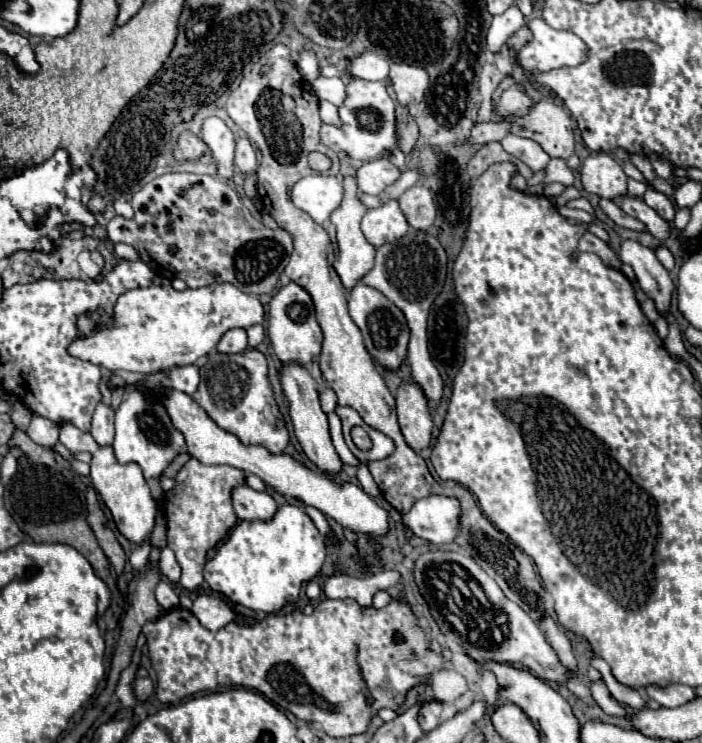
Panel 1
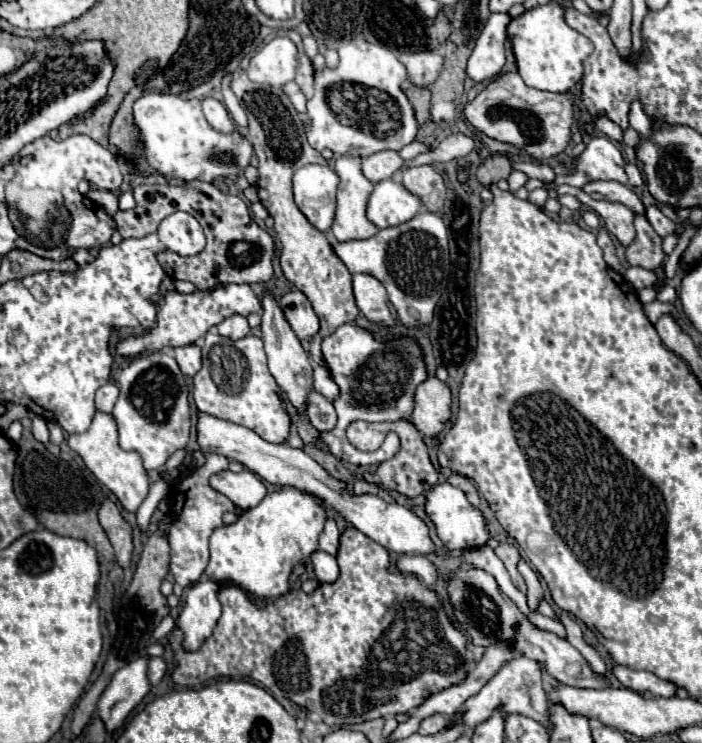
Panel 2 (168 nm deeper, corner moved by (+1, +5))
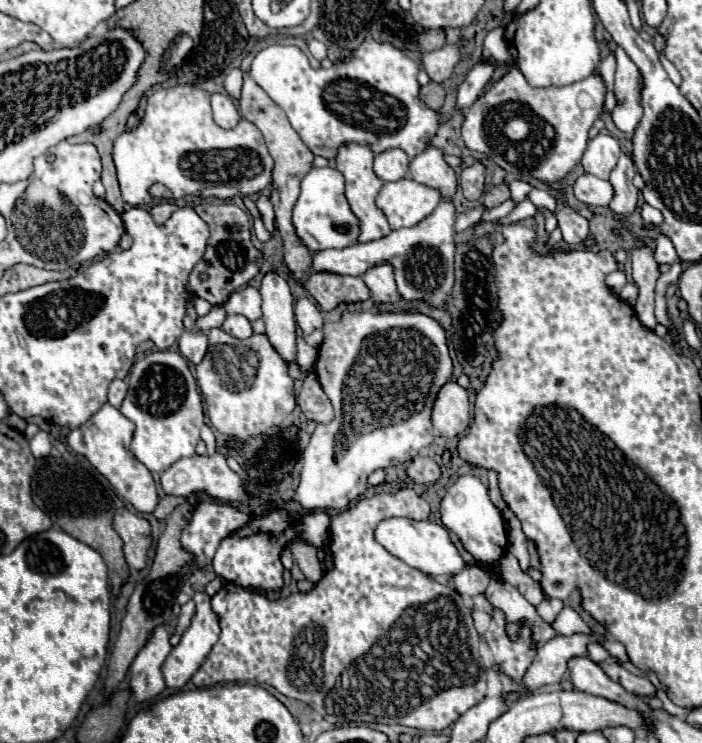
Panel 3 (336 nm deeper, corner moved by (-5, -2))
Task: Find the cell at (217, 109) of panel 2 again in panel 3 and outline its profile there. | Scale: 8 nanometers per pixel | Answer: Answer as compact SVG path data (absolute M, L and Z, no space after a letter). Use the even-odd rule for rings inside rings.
M212 94L212 112L222 128L234 128L240 120L240 112L228 94Z

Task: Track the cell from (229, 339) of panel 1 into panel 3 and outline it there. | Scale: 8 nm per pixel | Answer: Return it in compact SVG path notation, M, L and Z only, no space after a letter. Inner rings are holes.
M230 314L230 316L226 316L226 320L222 324L222 330L228 332L228 334L232 334L232 336L236 336L236 338L240 338L240 340L252 336L250 320L246 316L242 316L242 314Z

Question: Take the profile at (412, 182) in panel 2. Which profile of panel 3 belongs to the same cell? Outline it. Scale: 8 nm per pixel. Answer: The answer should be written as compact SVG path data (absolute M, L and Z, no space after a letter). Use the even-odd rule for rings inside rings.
M428 146L410 160L410 178L432 188L440 188L444 198L454 196L458 184L456 172L448 166L442 150L436 146Z

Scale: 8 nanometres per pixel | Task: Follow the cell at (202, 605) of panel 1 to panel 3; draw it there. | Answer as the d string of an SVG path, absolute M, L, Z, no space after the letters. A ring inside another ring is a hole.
M196 592L192 596L192 600L196 602L196 616L192 618L190 628L182 634L180 642L172 648L172 652L168 654L168 658L162 664L162 674L164 674L166 686L170 686L170 688L182 688L192 678L192 674L200 668L200 664L204 662L204 658L212 650L212 646L216 644L218 634L220 634L218 620L216 620L216 616L212 616L212 608L208 608L210 596L206 592Z

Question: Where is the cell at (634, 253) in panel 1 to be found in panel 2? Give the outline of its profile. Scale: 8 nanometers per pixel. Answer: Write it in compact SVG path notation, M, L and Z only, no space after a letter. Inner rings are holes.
M567 184L561 185L557 189L558 195L571 194L580 199L580 203L588 205L592 211L596 211L604 223L606 223L606 231L610 235L614 235L624 247L628 247L634 239L636 239L636 231L632 225L634 213L630 209L626 209L624 205L618 203L610 203L610 201L594 201L590 199L582 189L572 187Z

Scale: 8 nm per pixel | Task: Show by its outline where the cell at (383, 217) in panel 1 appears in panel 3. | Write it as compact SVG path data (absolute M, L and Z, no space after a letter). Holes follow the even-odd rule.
M400 178L382 186L376 204L386 214L390 228L396 230L422 222L436 210L440 200L440 190L414 182L412 178Z

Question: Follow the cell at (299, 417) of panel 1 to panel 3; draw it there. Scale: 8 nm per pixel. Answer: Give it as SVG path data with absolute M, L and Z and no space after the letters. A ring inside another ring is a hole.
M266 272L260 284L262 312L266 322L266 336L270 344L290 362L290 376L300 378L296 364L296 320L294 320L294 298L290 286L276 272Z

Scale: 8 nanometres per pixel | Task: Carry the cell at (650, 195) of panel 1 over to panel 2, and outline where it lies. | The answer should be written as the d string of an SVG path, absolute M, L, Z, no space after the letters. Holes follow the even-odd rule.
M652 203L652 205L646 209L646 217L648 217L650 225L656 229L656 233L658 233L660 237L666 237L666 235L670 235L670 233L674 231L674 221L670 221L656 203Z

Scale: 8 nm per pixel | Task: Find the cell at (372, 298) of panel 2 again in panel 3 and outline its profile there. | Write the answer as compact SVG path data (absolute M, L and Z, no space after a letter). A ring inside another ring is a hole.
M382 262L372 266L362 274L362 280L368 284L370 294L376 302L398 302L400 294L394 280L394 268L390 262Z

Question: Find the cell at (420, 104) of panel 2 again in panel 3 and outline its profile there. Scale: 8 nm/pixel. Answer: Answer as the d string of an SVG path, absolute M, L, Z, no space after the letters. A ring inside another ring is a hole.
M428 82L426 86L422 86L420 88L420 96L422 96L422 100L430 106L430 108L436 108L436 110L440 110L440 106L444 104L444 88L442 88L442 84L438 84L438 82Z

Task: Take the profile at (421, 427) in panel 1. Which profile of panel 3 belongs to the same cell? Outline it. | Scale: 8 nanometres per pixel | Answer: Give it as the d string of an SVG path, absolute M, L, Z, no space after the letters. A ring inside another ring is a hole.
M450 380L438 392L434 412L432 412L432 426L444 438L454 438L464 434L468 424L470 424L468 390Z

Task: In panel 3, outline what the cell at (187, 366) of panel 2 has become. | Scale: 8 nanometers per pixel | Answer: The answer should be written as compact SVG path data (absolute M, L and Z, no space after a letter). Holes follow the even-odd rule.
M188 330L180 336L178 340L178 346L180 346L180 354L190 360L192 364L198 364L204 354L206 354L206 346L208 346L208 338L206 338L206 332L202 330Z

